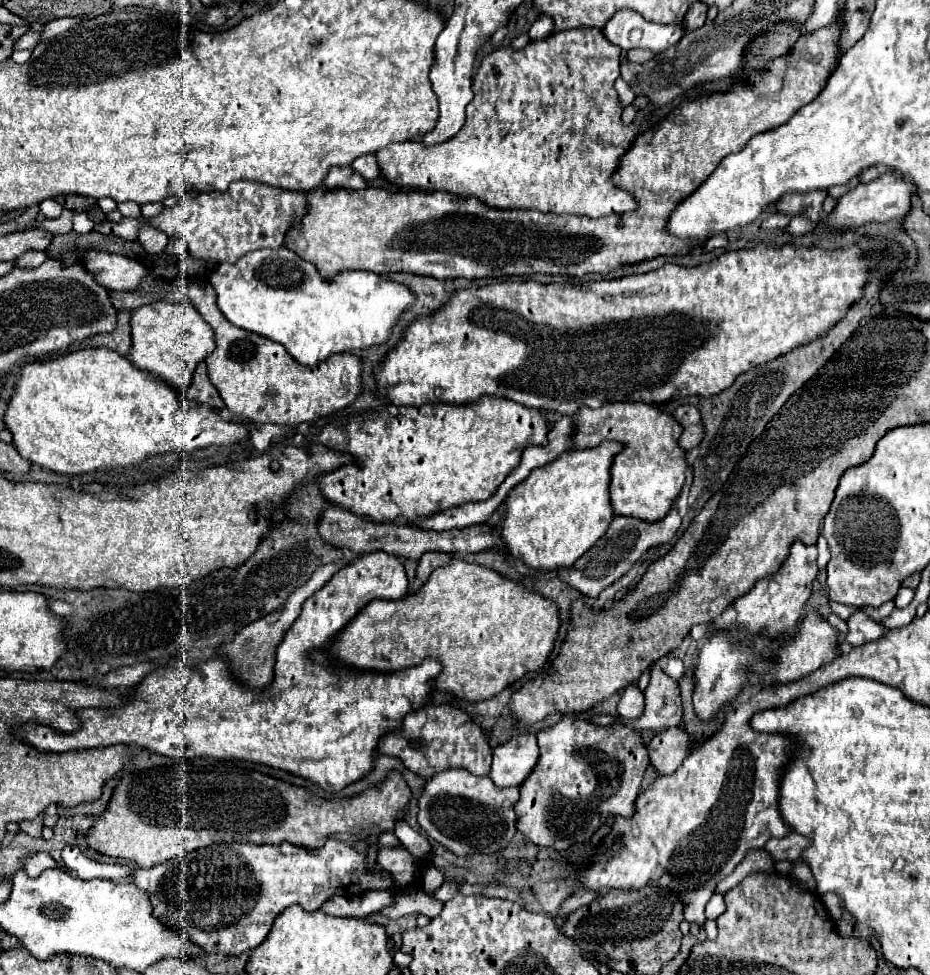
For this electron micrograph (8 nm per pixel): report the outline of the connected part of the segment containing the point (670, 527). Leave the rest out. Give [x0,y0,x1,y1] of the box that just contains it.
[558,505,680,599]

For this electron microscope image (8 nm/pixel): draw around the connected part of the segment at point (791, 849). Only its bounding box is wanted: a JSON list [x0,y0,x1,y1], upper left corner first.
[766,833,812,861]

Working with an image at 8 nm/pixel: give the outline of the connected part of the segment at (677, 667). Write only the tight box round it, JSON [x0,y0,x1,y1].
[664,659,684,681]

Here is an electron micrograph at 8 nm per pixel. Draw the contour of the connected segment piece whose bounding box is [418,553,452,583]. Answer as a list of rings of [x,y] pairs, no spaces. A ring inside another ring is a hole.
[[[426,553],[426,555],[422,555],[418,561],[418,579],[424,583],[434,569],[446,565],[450,559],[452,559],[452,555],[448,555],[448,553]]]

